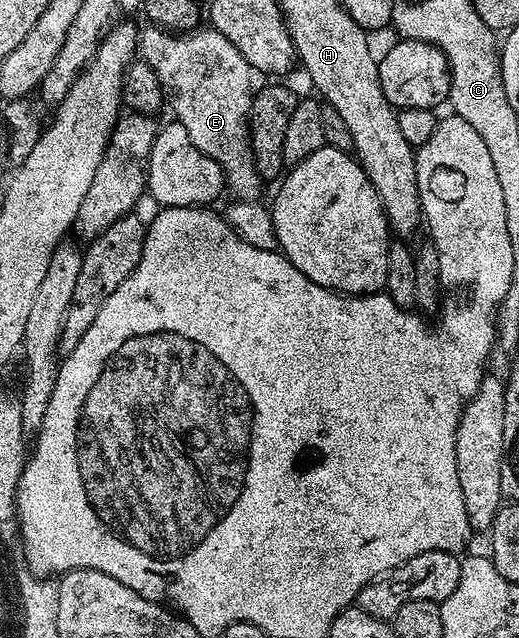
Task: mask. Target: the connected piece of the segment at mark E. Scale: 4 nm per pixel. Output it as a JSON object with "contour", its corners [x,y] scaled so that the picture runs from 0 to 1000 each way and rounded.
{"contour":[[[291,38],[279,42],[279,47],[272,45],[266,53],[266,85],[304,119],[308,135],[316,139],[322,165],[326,168],[331,165],[331,172],[339,177],[333,179],[337,190],[349,191],[358,201],[374,232],[382,232],[424,259],[437,296],[449,298],[457,312],[499,312],[505,281],[501,271],[493,268],[482,215],[489,111],[474,94],[474,88],[466,88],[466,82],[459,82],[459,75],[451,75],[451,69],[443,69],[443,63],[428,56],[428,50],[407,44],[380,44],[339,52]]]}

